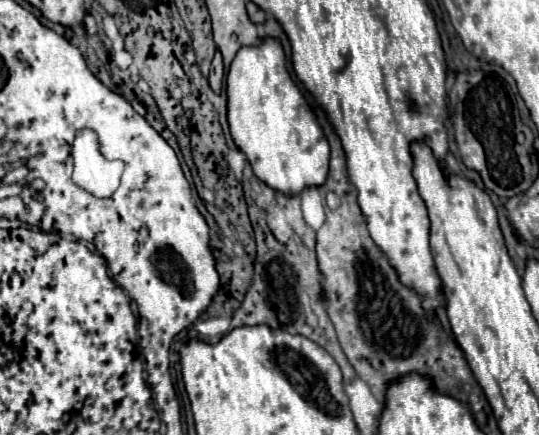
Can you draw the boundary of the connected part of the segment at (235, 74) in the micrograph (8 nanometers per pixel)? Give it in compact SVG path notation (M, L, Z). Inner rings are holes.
M266 37L260 41L258 47L242 47L228 71L226 77L226 93L228 93L228 123L230 123L230 135L238 149L246 155L250 161L254 175L264 181L268 187L274 187L276 191L302 191L302 187L310 185L322 185L328 175L328 157L330 147L328 141L316 121L316 115L312 113L308 101L292 81L288 69L286 69L286 57L284 49L280 45L280 39Z

